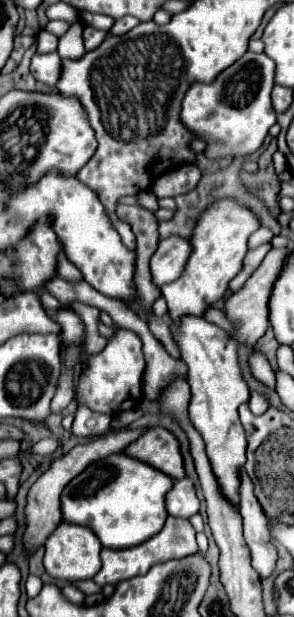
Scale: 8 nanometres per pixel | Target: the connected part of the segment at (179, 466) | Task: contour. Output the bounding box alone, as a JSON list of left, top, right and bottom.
[124,427,186,479]

